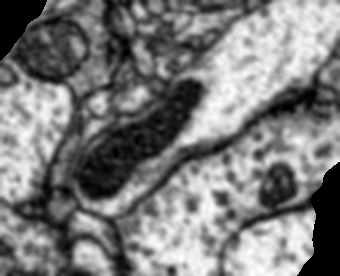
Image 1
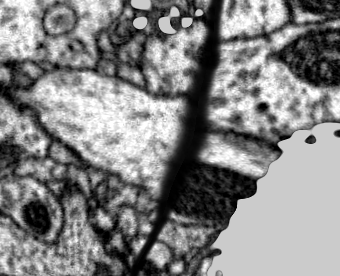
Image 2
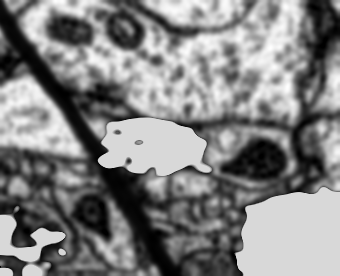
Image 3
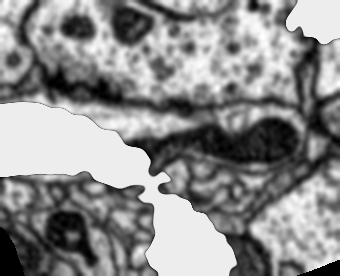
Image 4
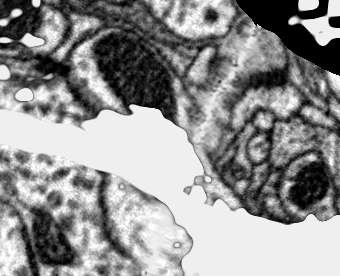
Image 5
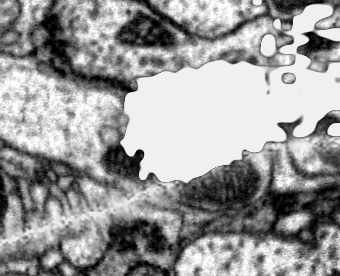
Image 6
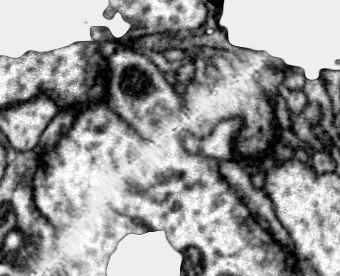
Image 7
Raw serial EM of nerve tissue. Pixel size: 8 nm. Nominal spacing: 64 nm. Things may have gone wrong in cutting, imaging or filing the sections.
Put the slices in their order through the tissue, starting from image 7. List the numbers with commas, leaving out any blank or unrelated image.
7, 3, 4, 1, 6, 5, 2

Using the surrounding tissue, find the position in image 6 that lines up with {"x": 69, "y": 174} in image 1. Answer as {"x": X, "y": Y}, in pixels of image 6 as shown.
{"x": 248, "y": 210}

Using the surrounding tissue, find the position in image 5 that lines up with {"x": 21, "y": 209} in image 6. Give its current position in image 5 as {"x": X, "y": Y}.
{"x": 284, "y": 163}

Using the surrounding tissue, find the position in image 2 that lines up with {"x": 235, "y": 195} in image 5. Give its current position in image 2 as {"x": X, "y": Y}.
{"x": 94, "y": 168}

